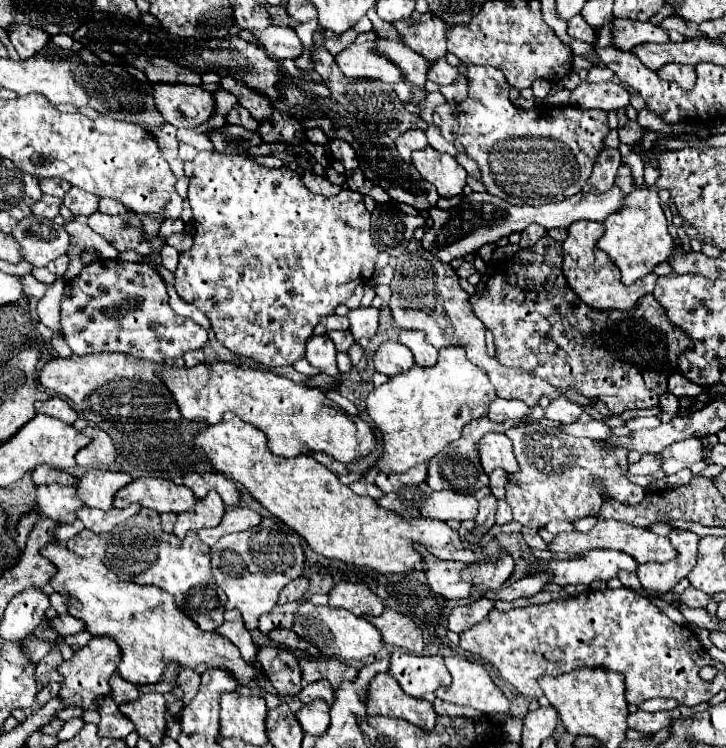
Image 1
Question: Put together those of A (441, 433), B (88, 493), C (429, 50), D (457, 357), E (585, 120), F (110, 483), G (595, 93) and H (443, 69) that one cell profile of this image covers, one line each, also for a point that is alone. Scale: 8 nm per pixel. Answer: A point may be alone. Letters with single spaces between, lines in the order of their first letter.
A D
B F
C
E
G
H

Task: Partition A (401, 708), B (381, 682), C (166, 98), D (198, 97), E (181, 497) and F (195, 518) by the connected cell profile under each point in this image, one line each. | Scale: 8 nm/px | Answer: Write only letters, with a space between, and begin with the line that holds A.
A B
C D
E
F

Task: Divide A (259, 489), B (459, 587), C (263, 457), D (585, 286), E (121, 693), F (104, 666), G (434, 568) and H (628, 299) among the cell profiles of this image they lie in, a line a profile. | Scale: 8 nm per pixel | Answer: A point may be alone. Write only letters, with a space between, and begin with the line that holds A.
A C
B G
D H
E
F

